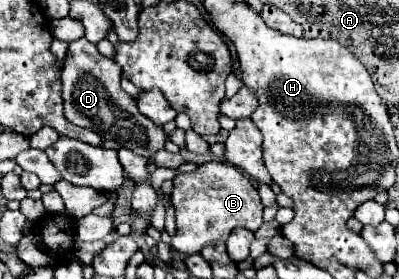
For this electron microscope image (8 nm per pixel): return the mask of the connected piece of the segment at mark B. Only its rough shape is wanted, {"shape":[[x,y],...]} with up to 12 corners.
{"shape":[[227,162],[173,178],[183,256],[255,232],[263,204],[253,180]]}

